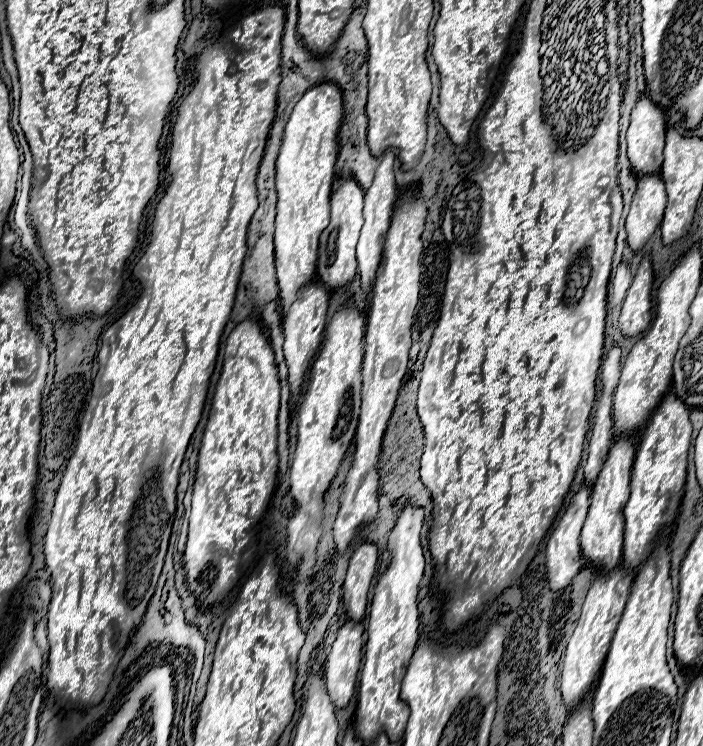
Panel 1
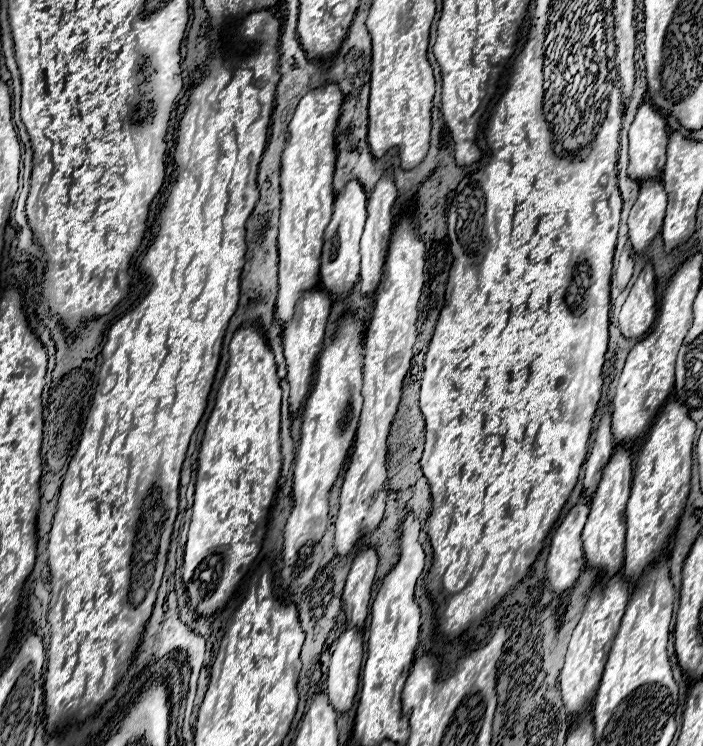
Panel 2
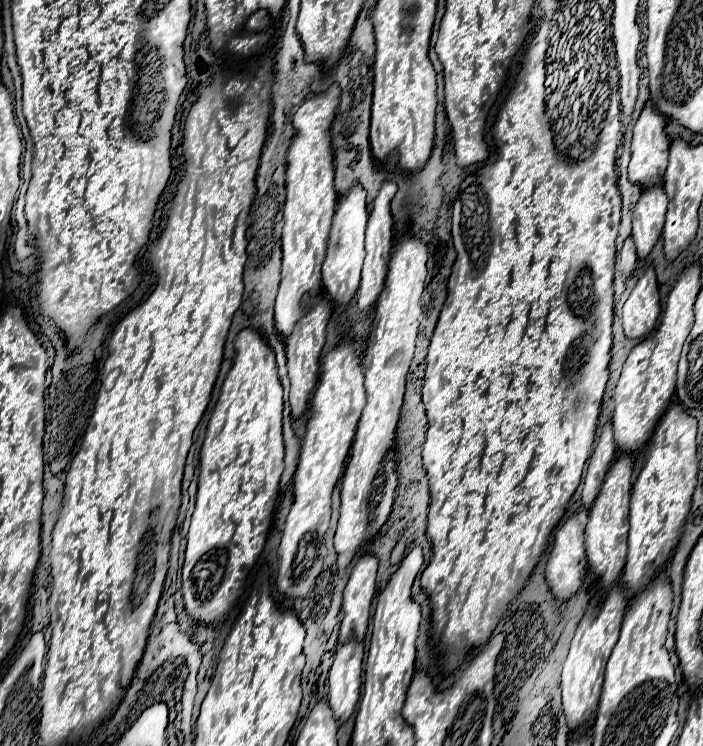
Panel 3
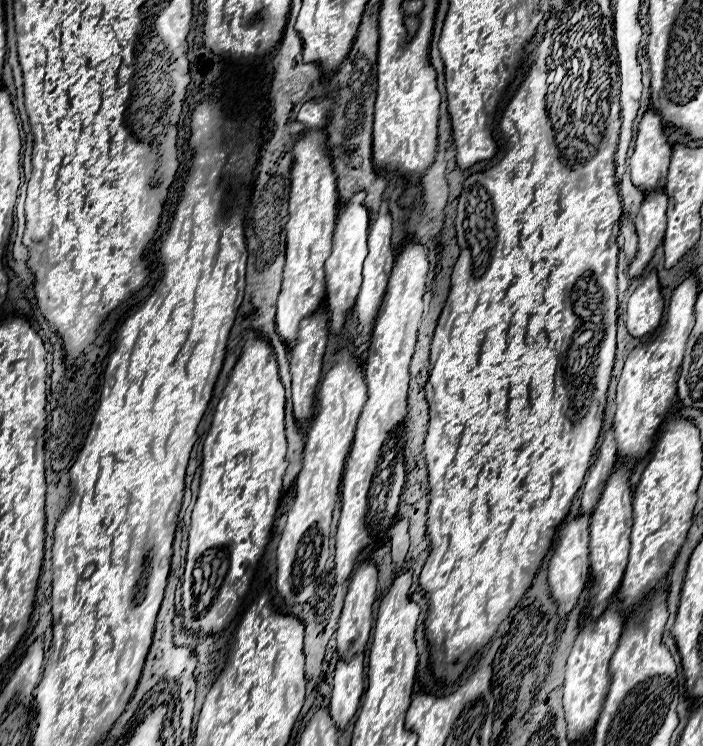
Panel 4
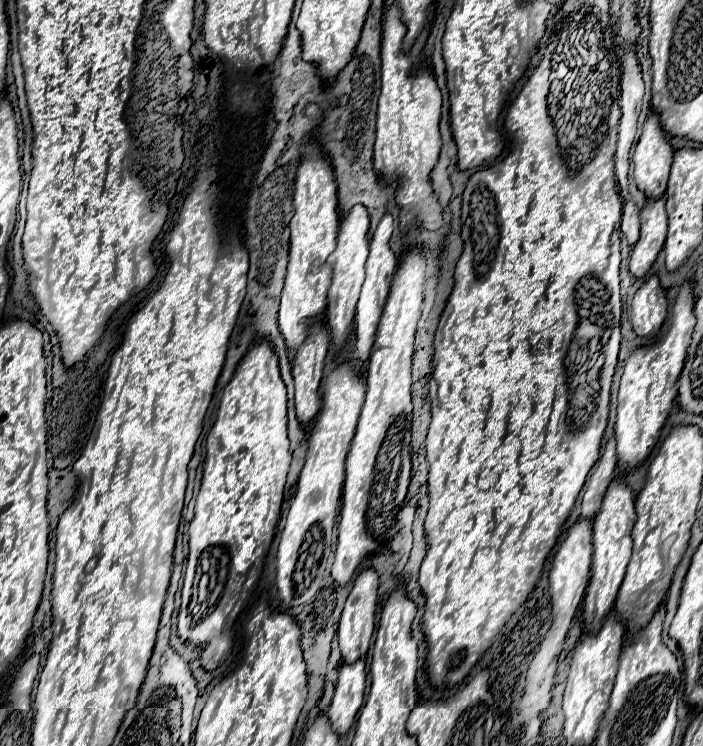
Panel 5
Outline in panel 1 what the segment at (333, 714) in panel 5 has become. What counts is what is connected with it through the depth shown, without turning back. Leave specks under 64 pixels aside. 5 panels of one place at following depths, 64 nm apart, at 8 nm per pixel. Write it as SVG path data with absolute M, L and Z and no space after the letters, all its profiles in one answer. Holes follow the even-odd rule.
M346 620L344 626L338 630L338 636L326 658L324 664L326 686L336 708L348 706L354 694L354 684L356 684L356 674L360 668L362 644L364 644L362 634L364 634L362 622Z

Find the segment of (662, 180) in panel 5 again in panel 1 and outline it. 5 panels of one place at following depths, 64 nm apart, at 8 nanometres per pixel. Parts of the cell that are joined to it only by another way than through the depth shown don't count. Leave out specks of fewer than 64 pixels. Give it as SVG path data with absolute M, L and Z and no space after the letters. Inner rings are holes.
M644 94L638 98L630 114L630 128L626 134L628 160L638 176L658 174L662 164L666 136L666 120L662 110Z

